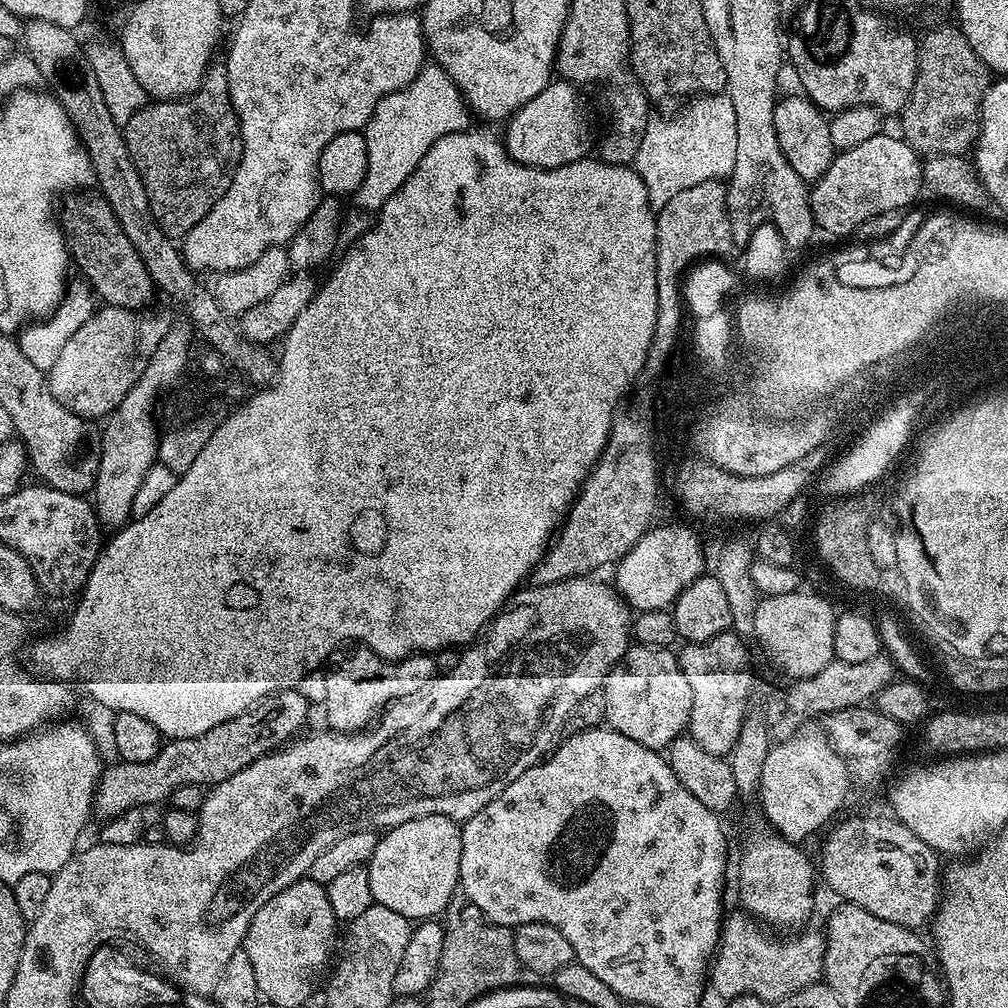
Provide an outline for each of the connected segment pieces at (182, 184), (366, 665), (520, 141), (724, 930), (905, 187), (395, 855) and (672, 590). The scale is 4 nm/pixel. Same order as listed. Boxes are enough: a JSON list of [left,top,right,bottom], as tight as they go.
[[122,62,244,238],[322,646,437,734],[502,79,589,168],[710,910,824,1002],[810,134,922,236],[366,816,461,922],[614,524,705,612]]

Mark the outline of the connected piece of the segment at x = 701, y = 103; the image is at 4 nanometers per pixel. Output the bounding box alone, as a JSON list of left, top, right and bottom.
[634,95,737,210]

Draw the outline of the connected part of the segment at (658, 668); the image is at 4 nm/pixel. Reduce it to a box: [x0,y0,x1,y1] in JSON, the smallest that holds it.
[602,644,694,753]

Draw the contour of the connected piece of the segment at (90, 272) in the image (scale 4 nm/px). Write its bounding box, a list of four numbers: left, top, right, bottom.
[58,190,154,309]

